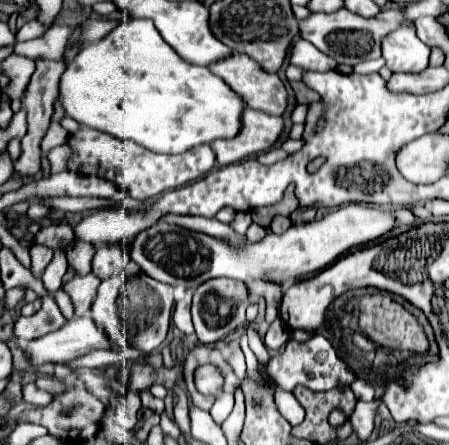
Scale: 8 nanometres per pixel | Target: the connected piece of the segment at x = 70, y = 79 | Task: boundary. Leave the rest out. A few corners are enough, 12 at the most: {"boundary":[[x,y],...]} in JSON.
{"boundary":[[150,19],[62,75],[78,123],[166,155],[240,133],[246,107]]}

